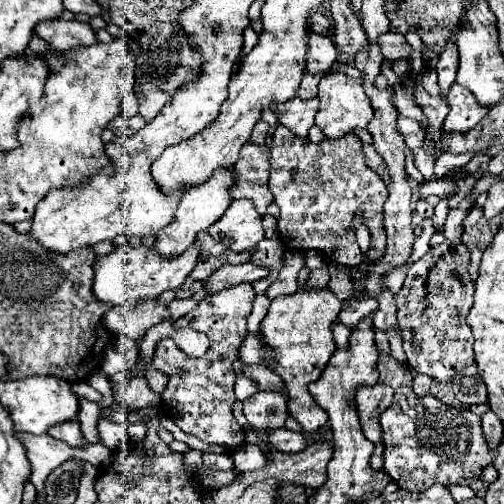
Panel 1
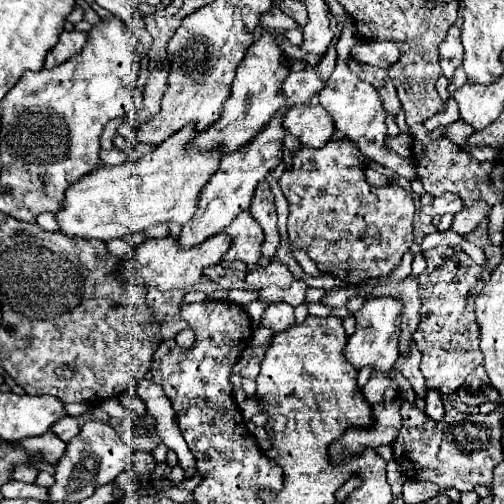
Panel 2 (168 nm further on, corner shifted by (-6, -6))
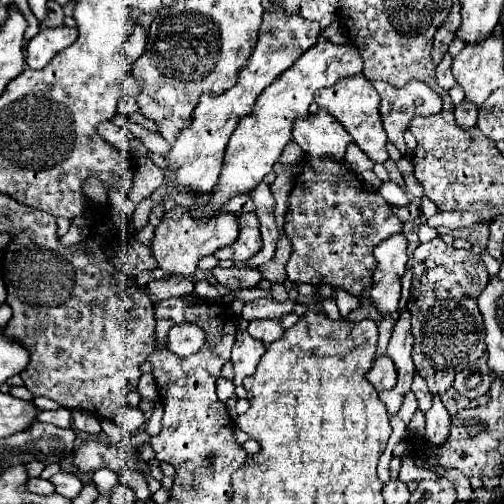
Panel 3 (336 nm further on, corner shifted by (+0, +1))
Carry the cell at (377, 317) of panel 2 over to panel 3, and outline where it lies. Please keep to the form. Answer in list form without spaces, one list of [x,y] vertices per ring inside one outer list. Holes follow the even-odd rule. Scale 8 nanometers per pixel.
[[[392,235],[388,237],[386,241],[382,241],[376,249],[374,249],[374,257],[378,261],[378,267],[372,275],[372,285],[360,295],[360,305],[366,305],[366,307],[374,307],[382,319],[384,317],[392,317],[394,321],[398,319],[398,301],[400,301],[400,277],[406,269],[406,261],[408,261],[408,255],[406,255],[406,237],[404,235]]]

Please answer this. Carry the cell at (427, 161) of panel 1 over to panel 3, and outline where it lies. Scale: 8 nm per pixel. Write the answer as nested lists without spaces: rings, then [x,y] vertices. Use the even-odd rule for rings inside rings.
[[[364,75],[358,77],[344,77],[342,81],[336,81],[332,87],[324,87],[314,95],[314,101],[318,107],[326,109],[330,115],[334,115],[342,127],[354,137],[356,145],[374,161],[374,163],[384,163],[390,159],[386,151],[386,131],[382,129],[382,119],[380,119],[380,95],[378,91],[370,85],[370,81]]]

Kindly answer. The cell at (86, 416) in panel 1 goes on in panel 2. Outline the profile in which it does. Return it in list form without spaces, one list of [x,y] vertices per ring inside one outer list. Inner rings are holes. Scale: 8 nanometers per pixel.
[[[90,420],[84,424],[78,436],[74,436],[72,442],[68,442],[64,460],[56,464],[56,482],[50,488],[50,502],[58,500],[74,500],[82,502],[84,498],[92,496],[96,486],[112,482],[120,472],[126,470],[126,458],[130,456],[130,448],[124,444],[124,440],[114,432],[110,424]]]

